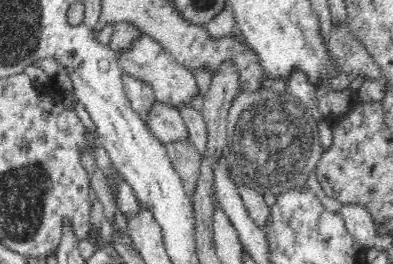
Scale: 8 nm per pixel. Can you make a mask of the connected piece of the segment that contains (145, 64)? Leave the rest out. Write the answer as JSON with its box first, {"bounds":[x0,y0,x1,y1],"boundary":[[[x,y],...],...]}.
{"bounds":[118,35,200,109],"boundary":[[[139,35],[127,50],[120,52],[118,63],[124,74],[150,85],[157,101],[163,104],[181,109],[182,106],[190,105],[194,96],[200,95],[194,71],[176,63],[170,52],[149,35]]]}

